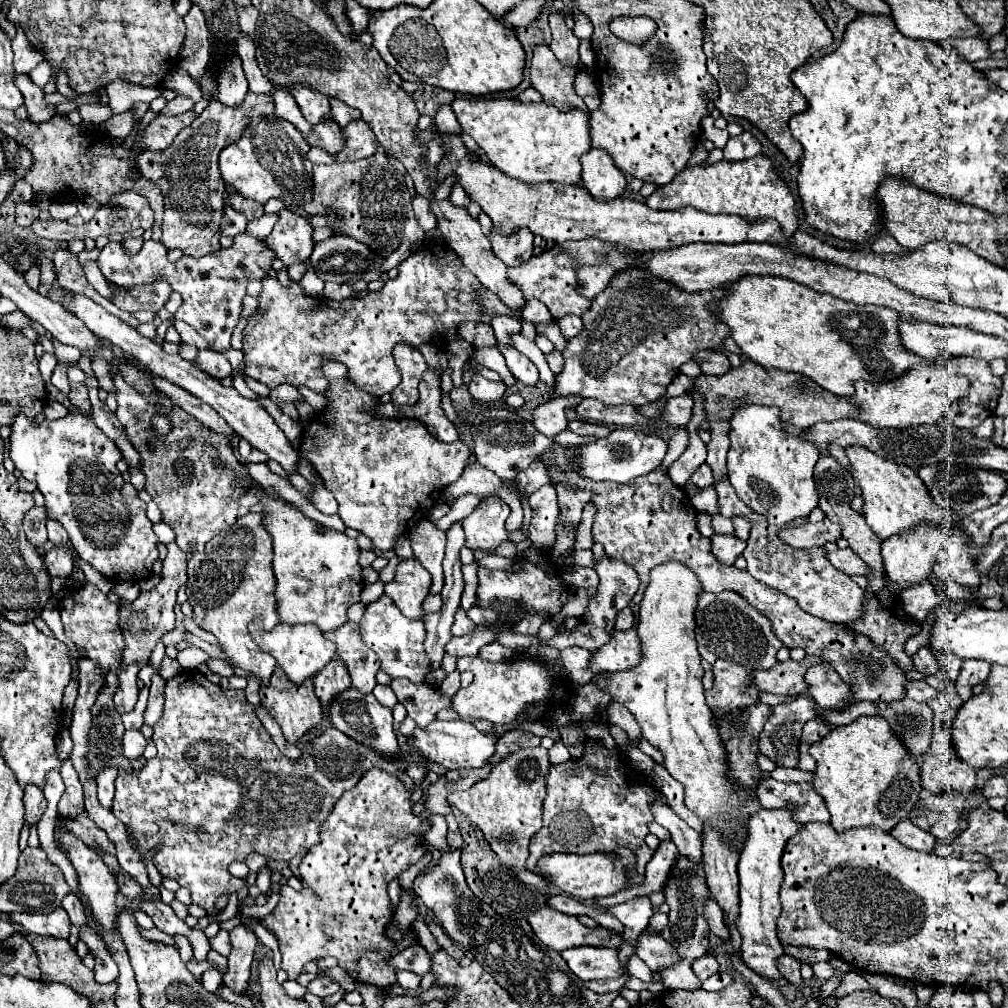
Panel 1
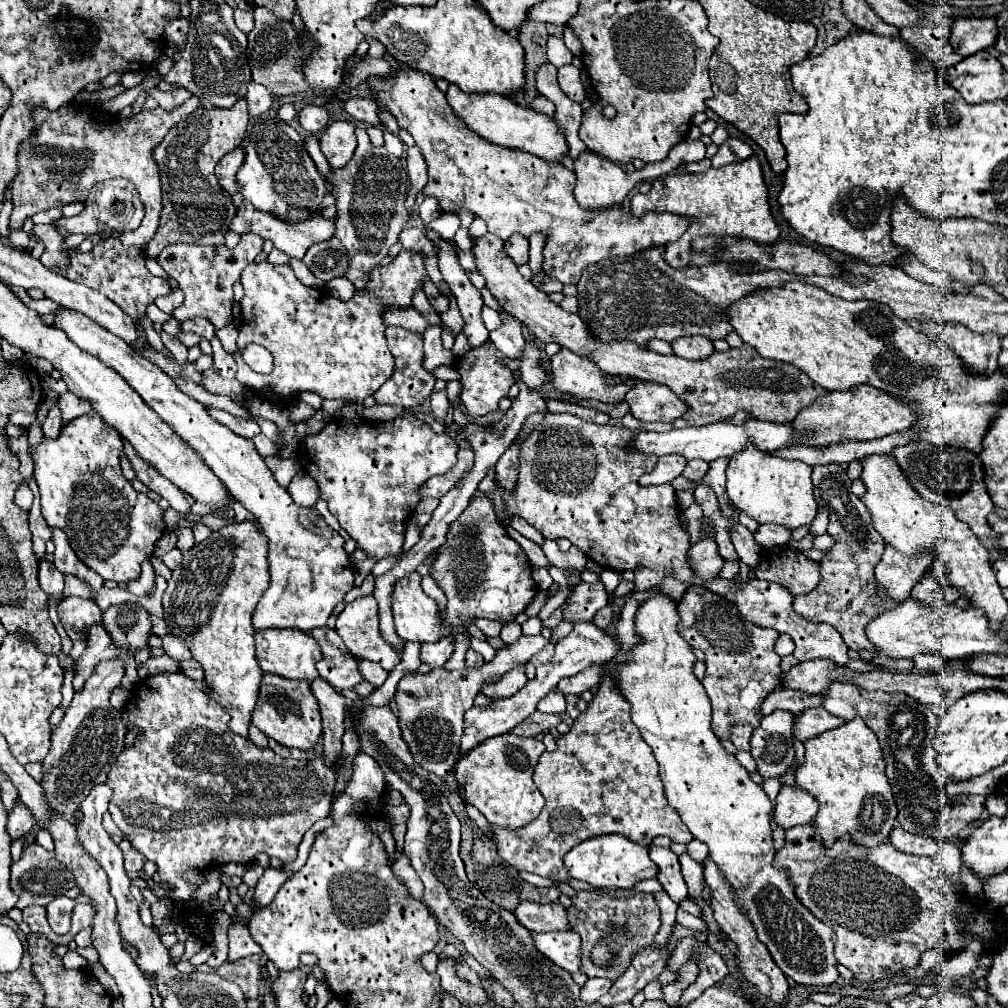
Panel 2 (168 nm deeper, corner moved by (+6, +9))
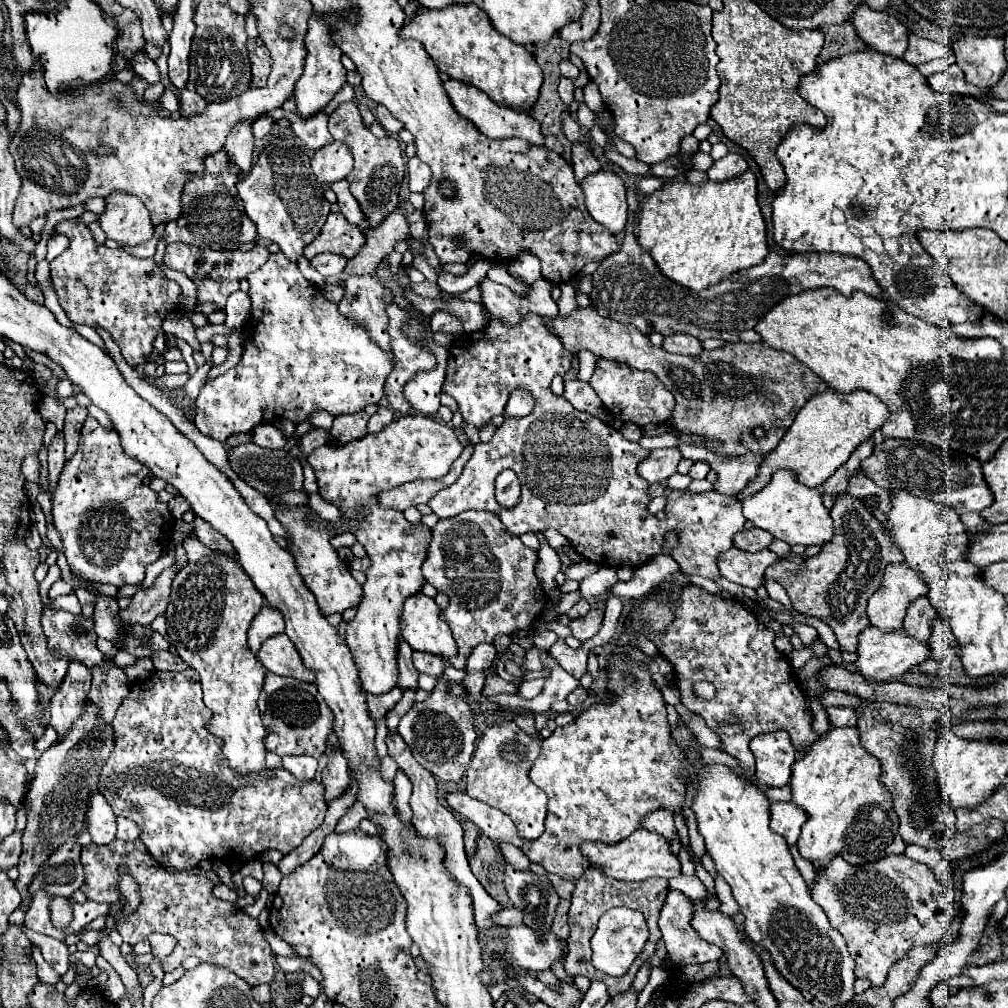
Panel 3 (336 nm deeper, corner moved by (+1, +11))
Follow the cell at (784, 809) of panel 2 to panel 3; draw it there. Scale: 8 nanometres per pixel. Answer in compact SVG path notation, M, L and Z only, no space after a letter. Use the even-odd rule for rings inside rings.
M790 801L770 805L770 829L774 833L780 833L786 839L788 847L792 847L798 841L804 821L806 815Z

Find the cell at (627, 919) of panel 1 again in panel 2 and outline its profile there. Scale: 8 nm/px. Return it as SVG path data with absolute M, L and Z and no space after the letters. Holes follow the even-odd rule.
M597 977L597 979L589 979L583 987L581 987L581 999L585 1003L595 1003L601 995L605 995L609 991L609 987L613 985L611 979L603 979L603 977Z

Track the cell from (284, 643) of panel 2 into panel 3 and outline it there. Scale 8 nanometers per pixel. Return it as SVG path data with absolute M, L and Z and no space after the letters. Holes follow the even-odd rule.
M284 633L274 635L262 643L262 649L258 651L258 661L270 673L314 683L314 673L304 669L294 643Z

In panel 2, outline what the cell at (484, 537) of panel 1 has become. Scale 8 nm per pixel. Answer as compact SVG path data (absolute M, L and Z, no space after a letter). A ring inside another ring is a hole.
M475 495L463 515L451 523L447 543L437 551L437 559L431 567L431 577L449 599L445 621L451 625L451 635L455 637L455 651L443 665L449 671L465 667L465 651L469 649L469 637L465 637L463 627L465 621L471 623L475 617L485 617L509 623L517 613L525 611L537 593L525 551L497 523L495 507L491 507L491 499L485 495Z

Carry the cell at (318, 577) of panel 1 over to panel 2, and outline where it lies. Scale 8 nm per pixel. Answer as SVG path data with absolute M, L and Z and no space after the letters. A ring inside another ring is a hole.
M61 307L55 313L53 327L65 331L65 335L77 343L79 349L99 357L99 361L117 371L189 447L199 451L201 459L211 467L211 471L215 471L227 491L255 515L263 533L269 537L271 573L269 589L263 593L253 613L255 629L297 627L301 631L311 631L315 627L323 627L335 605L353 589L355 567L343 549L345 539L341 539L341 535L323 521L317 509L301 507L291 499L287 489L275 481L251 439L243 439L211 419L199 401L181 393L169 375L165 375L151 361L143 359L123 339L99 327L81 311L71 311L67 307Z

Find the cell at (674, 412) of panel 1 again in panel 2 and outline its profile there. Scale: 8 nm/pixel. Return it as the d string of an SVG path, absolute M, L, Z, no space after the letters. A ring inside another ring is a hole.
M637 381L625 399L633 417L641 421L673 423L687 411L687 405L667 385L651 381Z

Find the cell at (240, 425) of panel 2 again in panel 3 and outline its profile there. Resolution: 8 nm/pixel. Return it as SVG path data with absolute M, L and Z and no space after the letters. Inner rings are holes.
M260 423L260 425L256 425L254 443L260 447L268 447L268 449L284 449L286 437L282 433L278 433L278 429L274 429L270 423Z

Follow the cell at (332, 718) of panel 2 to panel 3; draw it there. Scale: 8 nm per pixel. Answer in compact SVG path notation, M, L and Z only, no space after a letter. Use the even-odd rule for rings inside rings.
M332 749L326 767L322 769L322 785L324 785L324 799L334 801L348 789L348 761L340 753L340 749Z

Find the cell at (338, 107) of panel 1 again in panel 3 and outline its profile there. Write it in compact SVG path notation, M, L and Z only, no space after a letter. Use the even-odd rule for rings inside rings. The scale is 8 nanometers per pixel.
M382 105L376 107L376 121L388 131L388 135L396 135L396 133L400 133L400 131L404 129L402 121L398 121L398 119L396 119L386 107L382 107Z

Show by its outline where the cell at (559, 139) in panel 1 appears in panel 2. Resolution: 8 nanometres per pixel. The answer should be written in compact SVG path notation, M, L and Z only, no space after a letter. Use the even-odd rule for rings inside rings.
M449 85L445 93L453 113L479 137L487 139L489 143L507 147L507 149L517 149L531 153L535 157L541 157L549 163L561 163L563 157L567 155L567 139L557 125L555 117L543 115L531 107L523 107L509 97L503 95L493 95L493 93L465 93L455 85Z

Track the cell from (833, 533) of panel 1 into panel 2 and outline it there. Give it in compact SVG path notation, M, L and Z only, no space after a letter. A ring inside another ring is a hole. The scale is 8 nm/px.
M759 525L759 531L755 533L755 541L763 547L787 545L791 541L791 533L793 531L787 531L787 527L779 527L779 525Z

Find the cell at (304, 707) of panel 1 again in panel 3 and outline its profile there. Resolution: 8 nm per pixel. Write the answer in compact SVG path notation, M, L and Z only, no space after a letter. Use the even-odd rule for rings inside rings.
M266 673L264 687L258 699L258 709L262 723L268 731L266 749L284 757L284 755L310 755L320 757L326 751L326 741L332 733L332 711L324 705L314 683L304 683L292 677L280 677Z

